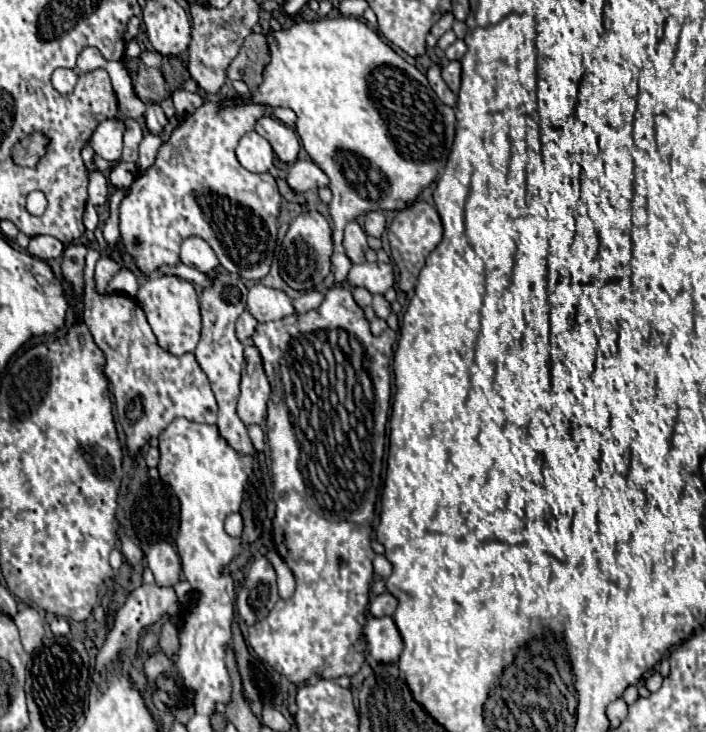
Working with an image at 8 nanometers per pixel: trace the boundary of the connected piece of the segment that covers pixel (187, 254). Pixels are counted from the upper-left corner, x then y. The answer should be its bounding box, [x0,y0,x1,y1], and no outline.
[180,237,220,273]

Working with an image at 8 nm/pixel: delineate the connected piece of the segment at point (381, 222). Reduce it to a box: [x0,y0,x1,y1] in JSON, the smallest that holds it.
[364,211,386,237]

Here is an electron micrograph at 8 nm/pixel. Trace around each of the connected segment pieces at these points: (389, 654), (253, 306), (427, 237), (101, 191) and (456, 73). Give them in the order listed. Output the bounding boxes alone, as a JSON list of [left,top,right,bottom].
[[364,617,404,663],[246,283,294,323],[388,201,442,293],[88,171,108,205],[442,61,462,93]]

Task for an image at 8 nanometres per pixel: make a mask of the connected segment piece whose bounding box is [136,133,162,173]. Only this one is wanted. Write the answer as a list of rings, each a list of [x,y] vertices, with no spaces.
[[[146,133],[142,143],[140,143],[140,159],[138,159],[138,171],[144,173],[156,159],[156,151],[158,147],[162,145],[162,139],[158,135],[152,135],[152,133]]]

